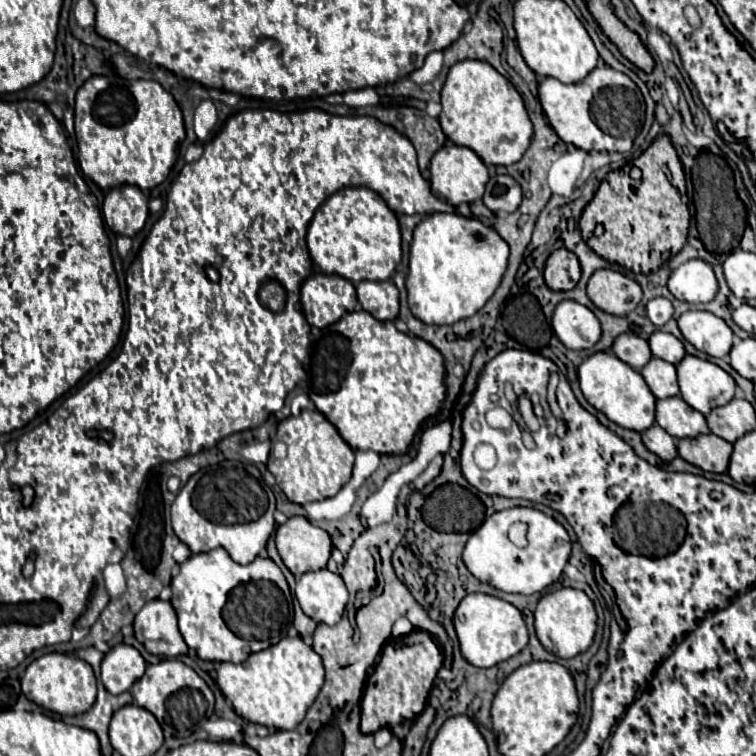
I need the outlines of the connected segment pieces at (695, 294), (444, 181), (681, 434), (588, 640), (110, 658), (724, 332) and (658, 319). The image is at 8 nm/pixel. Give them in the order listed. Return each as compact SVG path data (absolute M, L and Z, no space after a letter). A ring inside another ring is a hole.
M690 259L668 279L670 293L686 303L710 303L718 293L718 281L712 267L702 259Z
M446 141L440 151L430 161L430 185L432 193L446 199L452 205L460 203L472 203L476 199L482 199L484 187L488 183L488 169L482 163L482 159L468 147L454 145L452 141Z
M668 397L656 403L656 423L678 439L692 439L696 435L710 433L706 417L688 407L688 403L684 403L680 397Z
M570 587L544 595L538 601L534 619L536 619L536 637L540 639L546 651L554 653L560 659L572 659L584 653L592 645L592 639L596 633L596 621L598 621L596 609L588 599L588 595L584 591L570 589Z
M116 645L104 655L102 661L102 683L112 695L120 695L130 689L130 685L144 675L146 661L130 645Z
M688 311L678 317L678 327L688 343L710 357L726 357L734 344L735 334L724 323L708 311Z
M656 297L656 299L648 301L648 305L646 305L646 315L648 315L648 319L650 319L654 325L660 327L660 325L664 325L664 323L668 323L668 321L672 319L674 307L672 307L672 303L670 303L668 299Z

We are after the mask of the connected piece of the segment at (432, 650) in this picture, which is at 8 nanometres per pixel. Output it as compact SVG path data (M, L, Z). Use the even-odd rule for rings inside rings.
M414 629L410 635L396 639L392 637L386 643L380 661L366 683L366 691L360 703L362 705L360 729L364 733L376 733L382 727L392 729L394 725L400 725L402 721L420 715L420 711L424 711L426 707L428 693L434 685L436 673L442 667L442 659L444 659L442 651L428 631Z

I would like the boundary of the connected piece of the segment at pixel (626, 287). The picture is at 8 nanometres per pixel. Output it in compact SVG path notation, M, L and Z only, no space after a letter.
M600 269L588 281L588 297L610 315L626 315L638 307L642 289L634 279L618 271Z

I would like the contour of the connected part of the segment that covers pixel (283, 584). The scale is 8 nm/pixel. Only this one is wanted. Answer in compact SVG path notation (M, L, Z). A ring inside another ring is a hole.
M212 549L208 553L192 555L188 561L180 565L178 575L170 583L172 587L172 607L178 615L178 625L184 641L196 655L204 661L228 661L242 663L250 653L262 651L280 641L284 635L286 623L290 627L290 619L294 617L293 595L282 571L276 567L272 559L256 557L248 565L240 565L232 561L232 557L222 549Z

